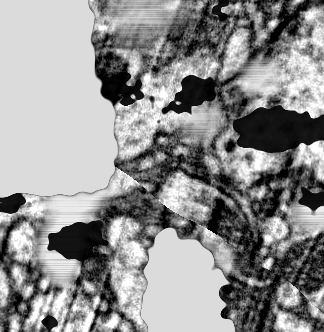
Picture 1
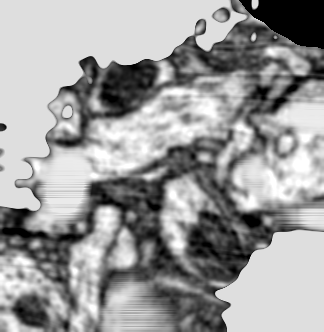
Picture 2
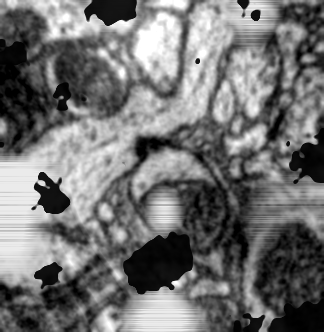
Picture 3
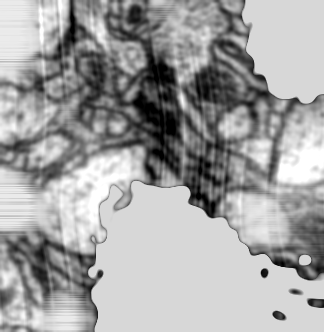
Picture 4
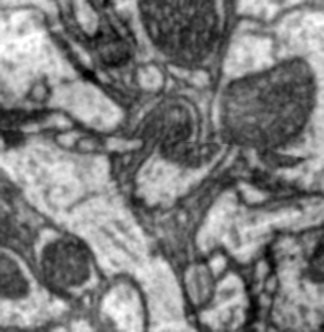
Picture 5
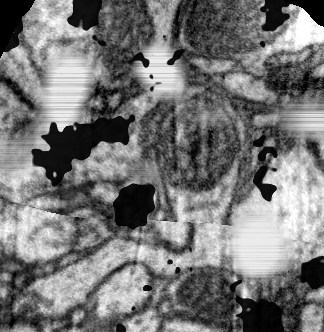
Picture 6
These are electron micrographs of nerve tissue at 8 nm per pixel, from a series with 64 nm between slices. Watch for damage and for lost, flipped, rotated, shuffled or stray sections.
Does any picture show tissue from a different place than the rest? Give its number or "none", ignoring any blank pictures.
4

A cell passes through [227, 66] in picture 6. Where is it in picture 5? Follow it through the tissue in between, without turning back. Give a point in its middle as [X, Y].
[199, 78]

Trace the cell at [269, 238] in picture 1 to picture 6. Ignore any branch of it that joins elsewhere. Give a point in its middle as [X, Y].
[250, 89]

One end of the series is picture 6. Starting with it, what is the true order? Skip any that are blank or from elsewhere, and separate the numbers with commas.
6, 3, 5, 2, 1

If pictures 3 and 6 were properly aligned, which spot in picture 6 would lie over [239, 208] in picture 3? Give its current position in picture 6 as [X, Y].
[145, 116]

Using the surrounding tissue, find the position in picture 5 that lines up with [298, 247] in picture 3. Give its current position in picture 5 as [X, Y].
[264, 131]

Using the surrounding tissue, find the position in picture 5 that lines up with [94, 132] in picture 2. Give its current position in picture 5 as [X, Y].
[115, 271]

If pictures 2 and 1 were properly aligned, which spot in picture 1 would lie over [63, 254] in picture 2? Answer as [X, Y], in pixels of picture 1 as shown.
[102, 278]

